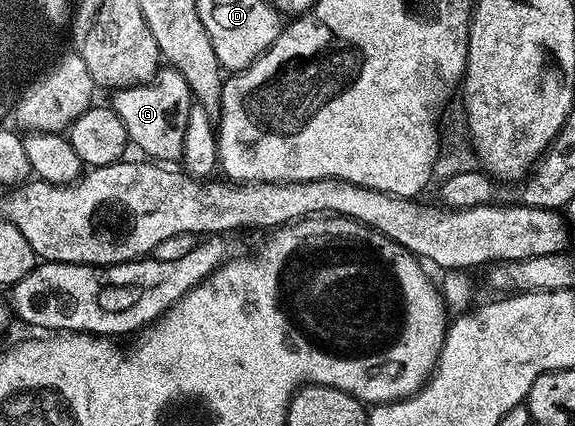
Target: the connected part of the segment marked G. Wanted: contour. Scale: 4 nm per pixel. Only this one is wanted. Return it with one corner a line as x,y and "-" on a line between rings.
160,67
159,73
145,84
122,87
109,100
117,118
125,122
128,141
140,148
144,157
155,162
179,162
183,159
186,120
193,103
193,93
186,78
175,68

